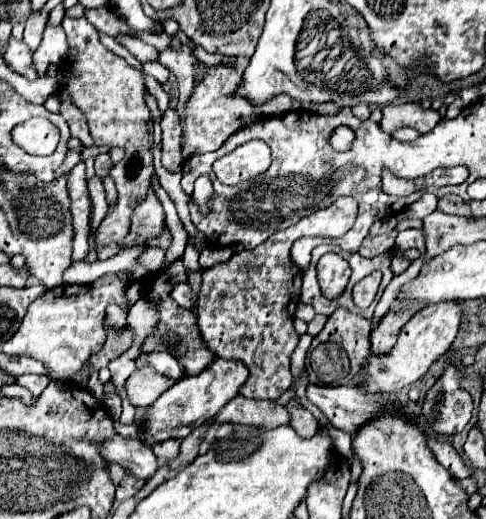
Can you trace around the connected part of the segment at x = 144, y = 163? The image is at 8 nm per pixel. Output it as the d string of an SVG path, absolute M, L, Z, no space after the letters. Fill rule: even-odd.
M64 18L62 28L68 36L70 46L68 58L64 62L68 76L62 84L62 92L70 96L72 104L86 116L94 145L126 148L126 156L118 164L114 164L110 172L118 190L116 206L108 206L108 212L96 232L96 242L100 246L120 244L130 232L130 218L136 206L148 194L150 176L154 172L152 146L148 134L150 108L144 100L148 88L144 84L144 74L138 68L130 66L122 56L110 52L100 44L96 28L86 18Z

